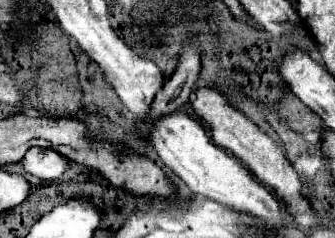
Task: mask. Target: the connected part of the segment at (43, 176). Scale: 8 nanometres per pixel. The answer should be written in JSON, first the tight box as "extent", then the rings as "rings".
{"extent":[21,148,67,180],"rings":[[[33,148],[21,160],[27,174],[39,180],[57,180],[67,170],[67,158],[57,154],[55,150]]]}

